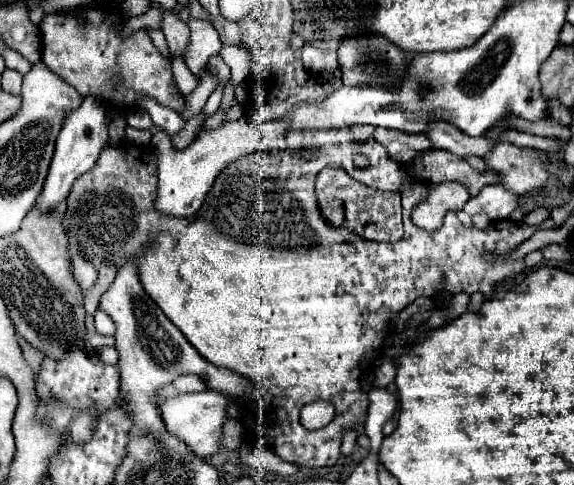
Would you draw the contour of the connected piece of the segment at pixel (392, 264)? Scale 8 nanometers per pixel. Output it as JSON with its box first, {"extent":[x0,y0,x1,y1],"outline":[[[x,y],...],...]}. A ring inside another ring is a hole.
{"extent":[63,144,555,466],"outline":[[[107,144],[101,154],[99,154],[99,160],[95,162],[95,166],[81,174],[75,182],[73,182],[73,188],[67,196],[67,210],[65,210],[65,216],[63,216],[63,224],[67,222],[67,230],[77,238],[77,246],[79,250],[93,262],[97,264],[103,264],[103,262],[113,262],[117,270],[121,270],[121,266],[125,264],[127,258],[135,258],[135,266],[137,266],[137,274],[139,274],[139,280],[141,280],[141,286],[143,290],[153,298],[153,302],[163,310],[163,314],[185,334],[185,338],[197,348],[197,352],[209,360],[211,364],[215,366],[223,366],[223,368],[229,368],[245,378],[251,378],[259,388],[253,390],[253,396],[263,398],[264,401],[250,400],[249,406],[251,410],[247,411],[243,418],[243,424],[247,424],[247,429],[260,429],[260,438],[267,438],[267,444],[265,446],[273,450],[277,456],[281,456],[285,462],[293,462],[293,464],[301,464],[301,466],[333,466],[339,458],[339,448],[341,448],[341,430],[343,428],[355,428],[357,424],[361,424],[365,420],[365,414],[367,414],[367,406],[369,406],[369,398],[367,394],[359,388],[359,376],[367,369],[367,366],[374,366],[375,362],[379,359],[384,349],[385,338],[389,336],[389,320],[393,318],[395,312],[403,310],[407,304],[411,304],[415,298],[419,296],[435,296],[439,290],[447,288],[449,292],[457,294],[457,292],[467,292],[467,294],[473,294],[473,292],[483,292],[485,298],[489,298],[491,294],[494,294],[494,286],[514,278],[517,274],[525,271],[526,266],[523,260],[516,260],[513,262],[485,262],[483,260],[483,252],[485,250],[493,250],[493,252],[499,252],[499,254],[505,254],[505,250],[517,246],[519,242],[527,240],[533,236],[535,230],[539,228],[555,228],[553,220],[547,218],[541,226],[527,226],[527,224],[515,224],[511,220],[499,220],[491,226],[487,226],[485,230],[477,230],[477,228],[465,228],[455,212],[447,212],[445,216],[445,222],[439,230],[435,232],[425,232],[421,228],[417,228],[411,220],[411,208],[405,206],[405,212],[403,212],[403,226],[405,226],[405,234],[401,240],[397,242],[373,242],[373,240],[363,240],[361,236],[353,234],[353,232],[347,232],[345,228],[331,228],[321,212],[319,212],[319,206],[317,206],[317,200],[315,200],[315,176],[317,172],[327,166],[327,164],[339,164],[339,168],[347,170],[355,180],[359,182],[371,182],[375,188],[385,188],[385,190],[401,190],[401,192],[413,192],[413,202],[415,204],[421,204],[429,190],[425,184],[409,184],[403,176],[401,176],[401,166],[391,160],[391,156],[387,154],[387,150],[379,144],[335,144],[333,148],[317,148],[317,156],[305,160],[305,158],[299,158],[297,154],[293,152],[255,152],[251,156],[243,156],[239,158],[237,162],[229,164],[221,174],[219,178],[215,180],[213,188],[209,190],[209,214],[203,212],[203,216],[195,216],[195,218],[159,218],[159,212],[155,208],[155,198],[157,198],[157,154],[155,152],[147,152],[147,148],[140,148],[132,144],[125,144],[120,146],[111,146]],[[357,154],[365,154],[369,158],[369,166],[365,170],[357,168],[353,164],[353,156]],[[315,400],[329,400],[333,406],[335,406],[335,418],[331,420],[331,424],[327,424],[325,428],[321,430],[307,430],[303,428],[301,420],[299,420],[299,412],[305,404],[311,404]],[[252,405],[261,405],[261,408],[256,410]]]}

